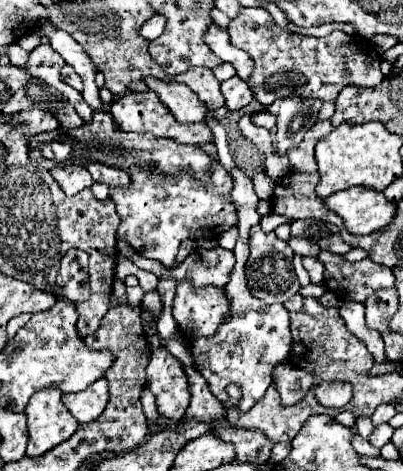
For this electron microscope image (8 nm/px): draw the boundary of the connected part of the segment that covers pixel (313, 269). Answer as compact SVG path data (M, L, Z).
M304 257L304 269L308 271L312 283L324 281L324 265L316 257Z

